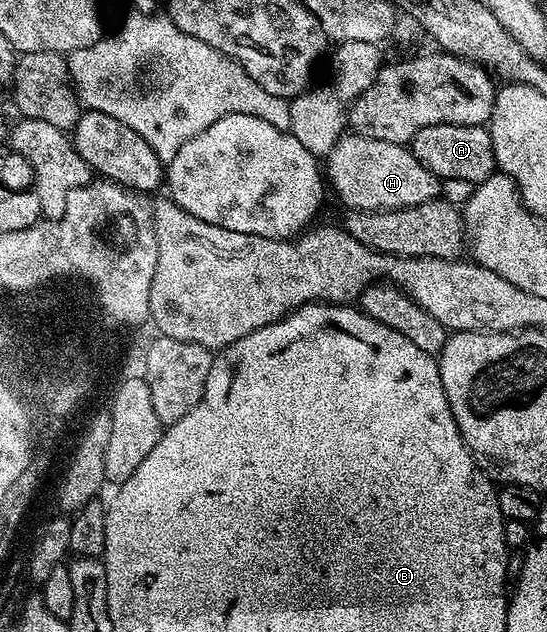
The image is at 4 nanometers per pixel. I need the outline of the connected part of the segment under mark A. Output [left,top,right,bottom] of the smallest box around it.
[409,124,497,184]

